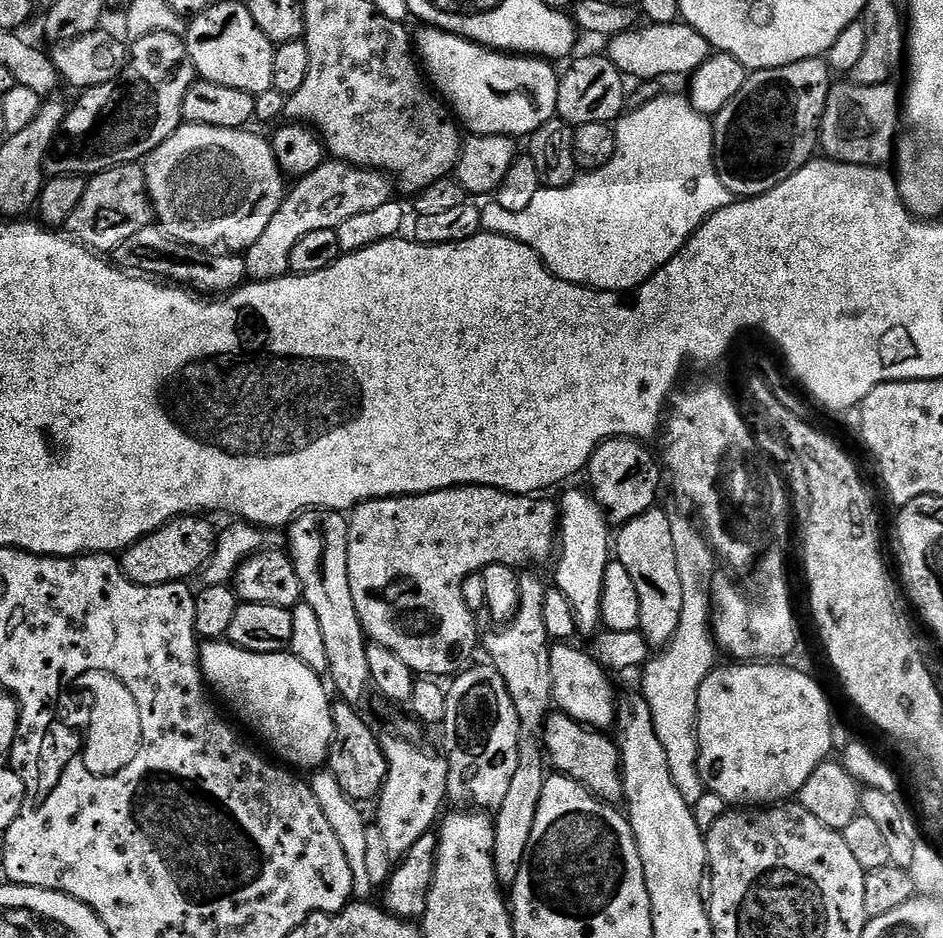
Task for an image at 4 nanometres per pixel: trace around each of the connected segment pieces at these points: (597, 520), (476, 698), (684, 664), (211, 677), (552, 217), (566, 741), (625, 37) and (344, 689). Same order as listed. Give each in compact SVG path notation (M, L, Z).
M587 491L568 492L558 500L558 556L554 586L565 595L566 602L576 617L576 626L581 633L595 633L601 627L600 603L602 602L602 582L606 578L606 566L610 562L610 525L604 518L604 511L597 506Z
M483 662L477 668L468 666L447 685L444 749L442 755L448 761L448 800L460 810L495 810L502 806L518 766L518 746L520 745L520 723L514 710L514 702L500 680L498 670L491 663Z
M682 512L679 516L672 516L670 522L670 534L674 534L674 558L678 558L678 578L682 578L682 618L678 618L678 630L674 638L657 655L660 657L657 660L656 657L649 659L644 665L644 677L640 680L639 691L650 708L654 734L658 734L662 750L666 750L666 762L670 762L670 778L674 778L678 794L682 794L688 804L694 805L706 791L704 779L700 777L698 770L700 743L696 737L696 711L702 682L706 682L706 678L718 664L710 591L712 567L718 564L718 560L711 547L704 548L705 544L700 544L704 537L703 531L688 520L689 517Z
M213 640L201 647L200 672L205 685L232 704L233 710L281 756L285 765L296 770L325 767L334 722L333 701L328 700L329 689L326 684L324 689L321 673L310 670L291 651L254 654L224 640Z
M683 95L656 96L653 100L646 101L641 108L634 109L633 112L632 109L625 111L624 115L615 121L616 149L614 150L614 158L610 158L610 162L606 162L606 166L593 172L577 175L576 179L567 184L565 188L541 186L538 194L534 194L534 199L530 201L530 206L526 206L526 210L518 210L517 212L502 210L502 206L498 206L494 202L488 202L488 205L485 203L480 210L482 229L490 234L505 236L530 246L530 250L534 250L534 254L538 254L541 262L553 274L566 282L580 284L584 288L595 288L597 292L630 292L632 289L642 286L662 266L666 266L666 262L670 262L670 258L674 258L674 254L678 254L678 250L682 250L682 246L686 246L688 239L704 225L704 221L709 220L726 205L733 203L732 192L726 190L726 186L722 186L722 178L718 178L716 173L716 163L712 157L712 126L713 121L698 110L694 110L694 106Z
M559 710L544 722L546 759L561 776L569 776L598 800L613 806L624 799L624 774L620 767L620 749L611 735L580 724Z
M649 23L647 27L624 32L621 36L611 37L607 41L607 57L625 77L637 76L640 80L656 80L659 76L688 78L707 62L709 56L713 55L712 45L706 42L706 38L702 38L702 34L698 34L698 30L694 30L686 23Z
M309 510L300 513L287 525L286 551L292 557L298 582L302 582L302 600L314 609L326 645L327 675L332 676L331 687L341 701L359 705L364 691L370 688L370 662L366 662L369 639L354 607L354 594L350 594L348 573L348 521L345 513L327 510Z

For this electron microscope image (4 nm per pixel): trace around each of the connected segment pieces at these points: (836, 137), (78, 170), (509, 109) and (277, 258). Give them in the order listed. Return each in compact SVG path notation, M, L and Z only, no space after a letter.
M837 83L828 96L824 117L820 119L818 144L823 155L839 164L884 166L897 151L896 131L902 128L902 96L895 83L862 86Z
M155 32L132 40L123 74L117 80L87 89L80 104L69 107L60 135L44 159L45 173L52 178L91 178L116 164L143 161L180 127L182 98L197 79L187 43L181 37Z
M440 28L417 29L414 52L431 87L471 135L528 138L556 116L560 76L549 61L527 54L497 52Z
M331 158L325 159L324 164L314 170L314 174L301 176L293 184L296 185L293 188L291 185L278 214L270 218L262 238L258 238L254 246L246 249L244 261L248 275L253 281L276 280L285 275L294 245L301 238L306 238L310 230L335 229L357 214L367 214L377 206L386 206L386 202L394 196L393 181L383 171L356 168L353 164Z

